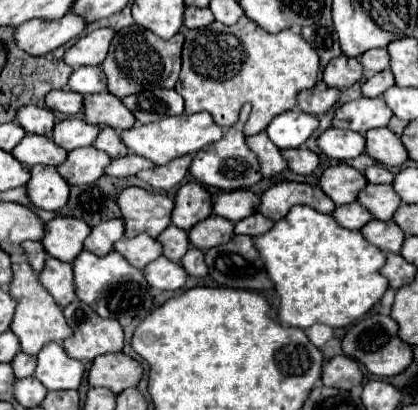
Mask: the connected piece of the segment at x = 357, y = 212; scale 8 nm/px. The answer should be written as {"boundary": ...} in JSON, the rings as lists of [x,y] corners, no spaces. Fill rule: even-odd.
{"boundary":[[[354,201],[354,203],[350,203],[350,205],[336,207],[332,215],[334,215],[334,219],[336,219],[342,227],[346,227],[346,229],[362,229],[368,221],[374,219],[372,213],[370,213],[364,205],[360,205],[358,201]]]}

